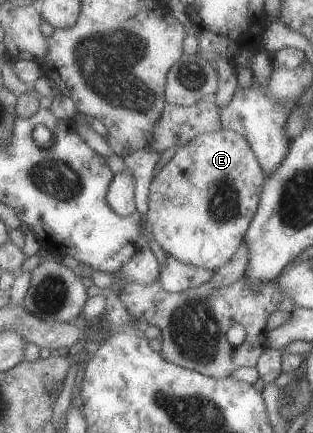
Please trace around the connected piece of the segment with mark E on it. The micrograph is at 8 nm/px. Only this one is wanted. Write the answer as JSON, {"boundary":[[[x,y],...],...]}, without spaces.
{"boundary":[[[227,129],[202,133],[181,146],[152,179],[145,239],[156,237],[167,255],[216,272],[242,247],[260,209],[265,176],[244,135]]]}

